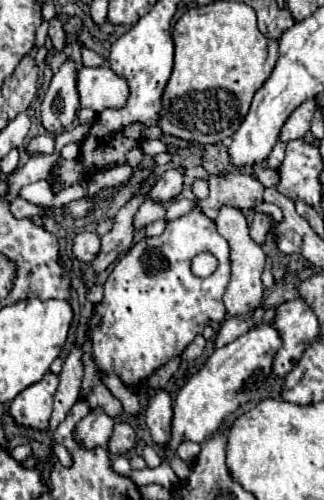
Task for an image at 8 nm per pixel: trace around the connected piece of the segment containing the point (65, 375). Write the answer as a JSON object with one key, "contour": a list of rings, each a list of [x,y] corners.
{"contour":[[[74,348],[70,350],[62,372],[60,372],[60,384],[54,396],[54,412],[50,418],[50,430],[54,430],[68,414],[68,410],[78,402],[80,398],[80,382],[84,376],[84,366],[82,366],[82,350]]]}

